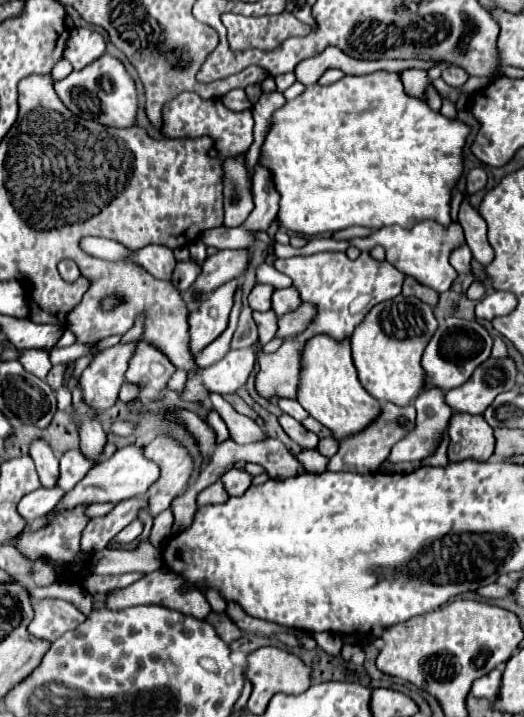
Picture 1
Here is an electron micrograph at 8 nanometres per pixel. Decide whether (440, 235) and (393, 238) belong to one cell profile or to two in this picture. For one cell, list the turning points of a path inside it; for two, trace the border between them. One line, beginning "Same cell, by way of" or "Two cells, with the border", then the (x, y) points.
Same cell, by way of (417, 239)

